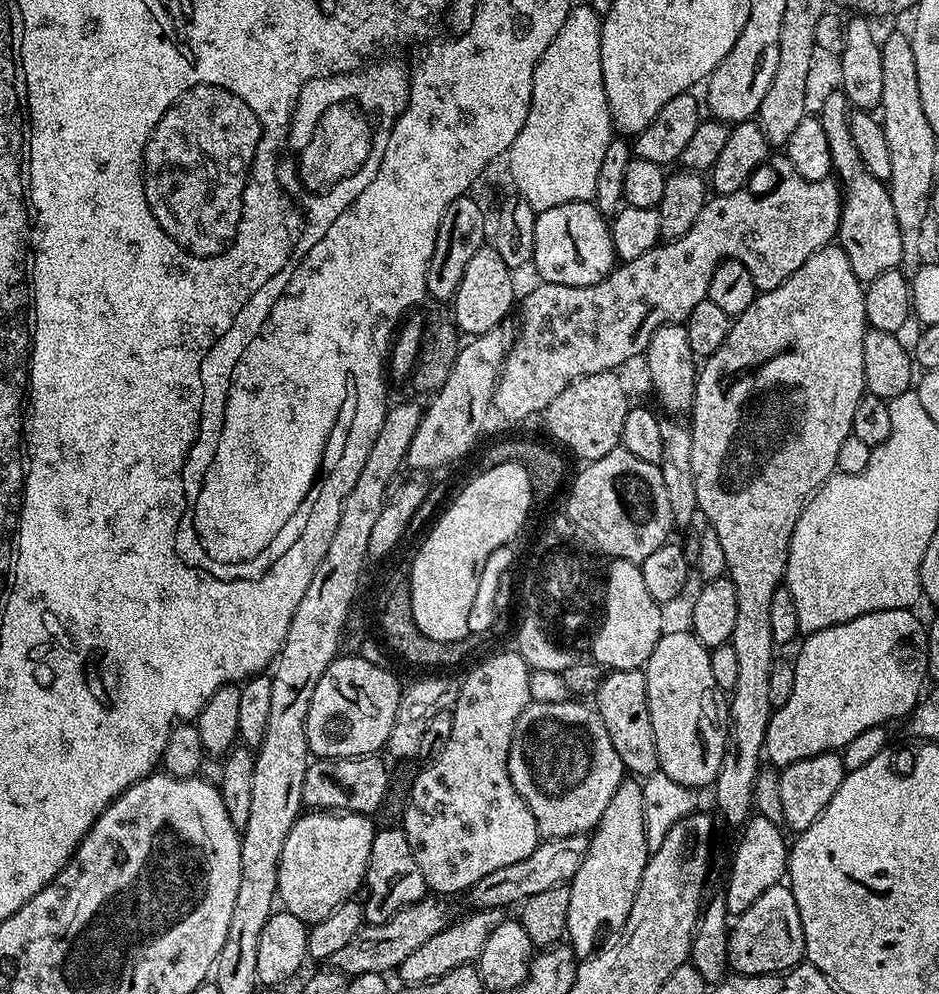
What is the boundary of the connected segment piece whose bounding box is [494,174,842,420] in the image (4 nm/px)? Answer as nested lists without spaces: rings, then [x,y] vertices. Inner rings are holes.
[[[795,174],[787,175],[782,177],[765,196],[755,196],[754,193],[748,192],[749,190],[741,190],[725,196],[713,195],[711,198],[705,199],[702,214],[698,214],[698,218],[694,218],[694,224],[690,226],[690,230],[686,230],[686,234],[682,234],[677,240],[661,242],[656,247],[646,250],[646,254],[641,254],[638,258],[617,263],[611,274],[602,278],[602,282],[594,282],[594,286],[558,286],[557,284],[537,283],[537,288],[530,289],[528,297],[525,300],[523,297],[518,304],[520,324],[518,323],[516,328],[516,338],[512,341],[512,349],[509,350],[508,356],[504,359],[504,365],[500,368],[500,380],[496,384],[494,397],[495,411],[497,413],[500,411],[508,420],[524,420],[527,416],[534,415],[535,412],[536,415],[543,413],[544,409],[550,406],[550,402],[554,402],[554,398],[558,398],[558,394],[562,394],[562,390],[566,390],[566,386],[570,386],[572,380],[599,372],[610,372],[619,369],[619,364],[624,364],[627,360],[634,359],[635,356],[643,357],[647,353],[648,343],[654,330],[669,323],[673,319],[672,312],[686,314],[694,306],[698,306],[698,302],[708,299],[708,280],[723,260],[742,262],[742,266],[746,266],[746,270],[750,270],[750,278],[760,292],[769,292],[782,286],[782,282],[786,282],[786,278],[790,278],[790,274],[794,274],[794,270],[798,270],[798,266],[802,266],[802,262],[806,262],[806,258],[810,258],[810,254],[822,250],[837,239],[840,231],[840,205],[842,203],[842,188],[835,179],[807,180]]]

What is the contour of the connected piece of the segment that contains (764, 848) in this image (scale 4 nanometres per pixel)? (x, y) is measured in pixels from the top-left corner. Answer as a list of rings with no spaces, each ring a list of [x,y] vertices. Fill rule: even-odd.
[[[753,815],[739,829],[740,841],[736,844],[736,853],[732,856],[732,869],[728,872],[728,885],[724,888],[722,899],[729,917],[741,916],[761,894],[766,894],[770,886],[781,883],[788,870],[789,841],[784,841],[785,833],[781,825],[766,818]],[[741,831],[741,832],[740,832]],[[781,832],[781,833],[780,833]],[[784,835],[784,836],[783,836]]]

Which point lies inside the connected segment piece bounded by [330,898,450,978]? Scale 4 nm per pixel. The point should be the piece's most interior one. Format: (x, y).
(377, 948)

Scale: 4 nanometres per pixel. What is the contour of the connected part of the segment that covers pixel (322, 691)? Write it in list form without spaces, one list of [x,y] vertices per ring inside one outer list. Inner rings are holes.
[[[364,654],[359,655],[337,655],[332,661],[332,665],[318,678],[318,686],[314,686],[314,698],[310,698],[310,710],[306,714],[306,738],[308,739],[308,750],[313,757],[321,760],[345,760],[351,756],[370,756],[379,753],[385,747],[390,738],[390,726],[394,726],[394,714],[398,714],[398,702],[402,691],[402,684],[396,681],[396,676],[392,672],[387,672],[380,664],[375,664],[372,660],[367,660]]]

